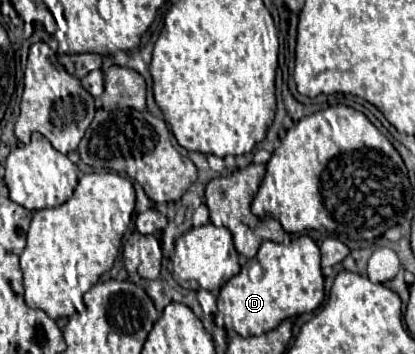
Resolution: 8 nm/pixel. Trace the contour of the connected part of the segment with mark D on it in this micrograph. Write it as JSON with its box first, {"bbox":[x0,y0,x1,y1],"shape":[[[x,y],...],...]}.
{"bbox":[216,236,324,336],"shape":[[[300,236],[290,244],[264,242],[251,259],[251,280],[248,266],[238,276],[228,280],[218,294],[216,326],[240,336],[264,334],[282,320],[304,312],[314,312],[324,300],[324,278],[320,272],[320,250],[308,236]]]}

